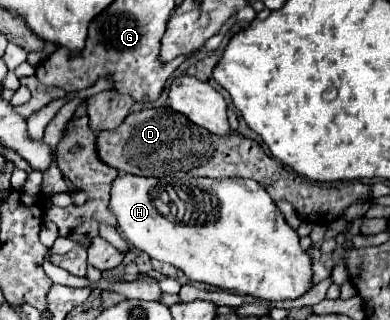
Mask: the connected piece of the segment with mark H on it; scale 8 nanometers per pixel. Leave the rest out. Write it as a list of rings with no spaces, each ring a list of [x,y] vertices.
[[[119,174],[117,180],[113,182],[111,188],[111,210],[117,216],[121,234],[125,240],[129,240],[137,250],[147,252],[153,260],[159,262],[169,262],[175,268],[183,270],[185,276],[193,282],[203,282],[221,290],[231,290],[231,292],[239,292],[239,294],[247,294],[259,300],[267,300],[267,302],[279,302],[279,300],[295,300],[301,298],[303,294],[307,294],[311,290],[311,256],[301,248],[299,244],[299,234],[297,230],[293,230],[287,222],[285,216],[279,212],[279,208],[275,206],[275,202],[271,200],[271,196],[267,194],[267,190],[257,184],[255,180],[245,180],[245,178],[223,178],[223,180],[213,180],[213,178],[189,178],[187,182],[179,182],[175,184],[175,180],[169,182],[169,178],[143,178],[143,176],[131,176],[131,174]]]

